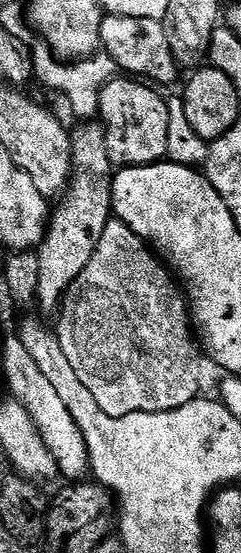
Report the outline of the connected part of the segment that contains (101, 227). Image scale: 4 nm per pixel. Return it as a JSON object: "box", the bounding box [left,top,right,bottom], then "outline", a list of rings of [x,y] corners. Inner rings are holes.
{"box":[37,124,113,315],"outline":[[[79,124],[76,130],[73,130],[71,134],[71,180],[69,183],[69,189],[66,191],[65,197],[58,203],[59,207],[54,207],[53,213],[50,215],[47,224],[47,234],[43,238],[43,243],[37,247],[37,253],[39,256],[39,263],[41,264],[41,276],[37,280],[37,292],[39,293],[37,299],[37,306],[40,306],[44,310],[44,315],[54,315],[56,311],[60,309],[61,303],[67,290],[73,284],[73,280],[77,280],[77,276],[81,276],[81,272],[85,272],[85,264],[89,264],[89,260],[93,260],[93,252],[97,252],[97,244],[101,244],[101,236],[105,232],[108,222],[112,221],[113,211],[111,208],[111,180],[113,177],[113,167],[109,160],[109,152],[107,151],[107,131],[103,129],[99,124]]]}

